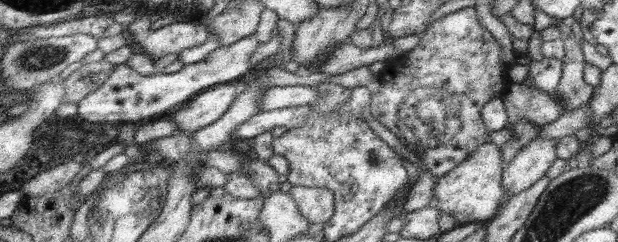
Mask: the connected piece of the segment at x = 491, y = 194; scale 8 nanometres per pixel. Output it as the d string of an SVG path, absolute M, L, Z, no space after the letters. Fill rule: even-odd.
M487 142L480 145L466 161L436 179L433 184L433 196L438 200L436 209L441 214L454 217L460 226L491 221L499 214L502 201L506 198L502 183L504 165L502 150L497 144Z

